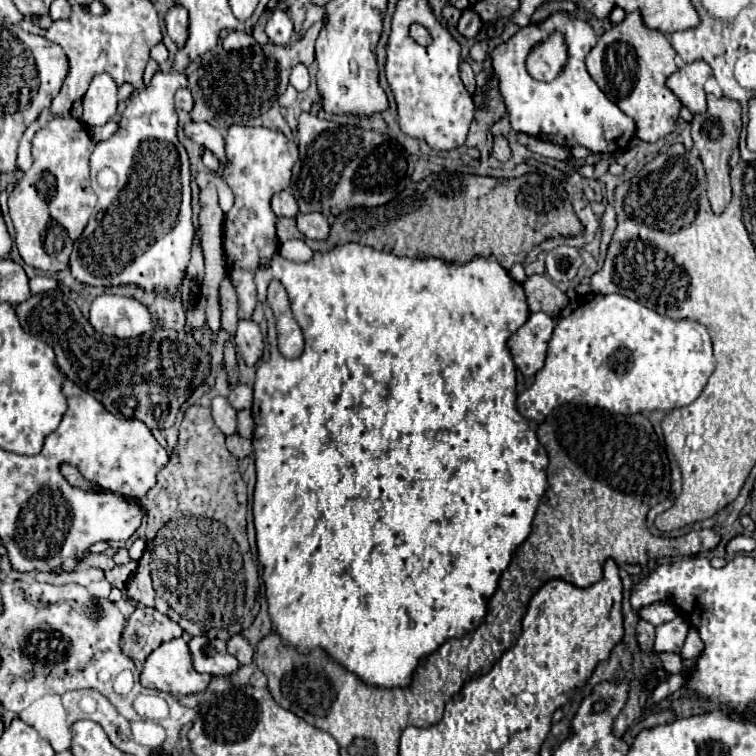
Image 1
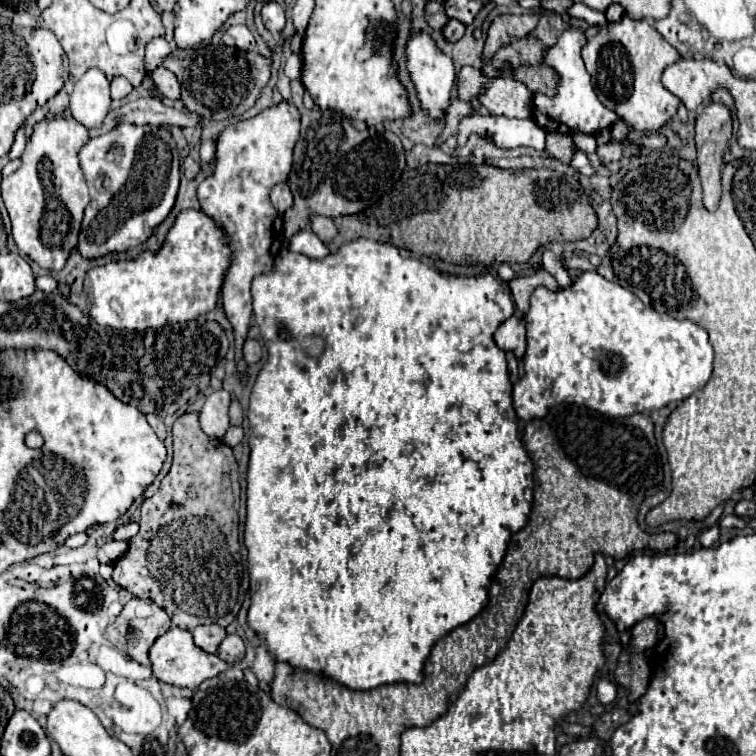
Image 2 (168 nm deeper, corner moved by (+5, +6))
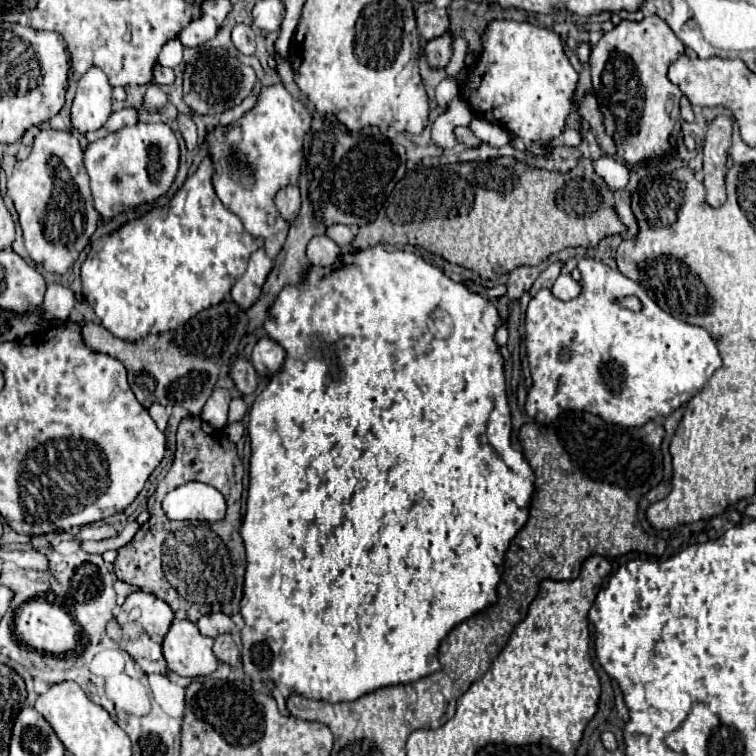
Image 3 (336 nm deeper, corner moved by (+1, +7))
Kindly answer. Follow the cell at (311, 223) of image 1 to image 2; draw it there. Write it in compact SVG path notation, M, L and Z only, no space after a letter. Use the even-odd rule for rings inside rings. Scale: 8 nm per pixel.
M313 216L311 218L311 230L327 244L337 236L337 224L327 216Z

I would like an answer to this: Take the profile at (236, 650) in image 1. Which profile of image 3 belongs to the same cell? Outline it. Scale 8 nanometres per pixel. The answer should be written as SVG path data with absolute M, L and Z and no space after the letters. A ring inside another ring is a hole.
M227 633L227 635L221 635L221 637L215 639L215 647L213 647L213 651L215 651L215 655L217 655L219 661L229 663L231 667L235 667L235 665L239 663L239 659L241 659L239 645L235 643L233 635L229 635L229 633Z

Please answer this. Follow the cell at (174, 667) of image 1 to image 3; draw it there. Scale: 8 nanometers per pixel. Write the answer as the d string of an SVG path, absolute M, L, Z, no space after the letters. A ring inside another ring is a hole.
M173 621L163 639L163 655L167 669L181 677L211 675L219 665L213 653L213 639L203 637L191 621Z

